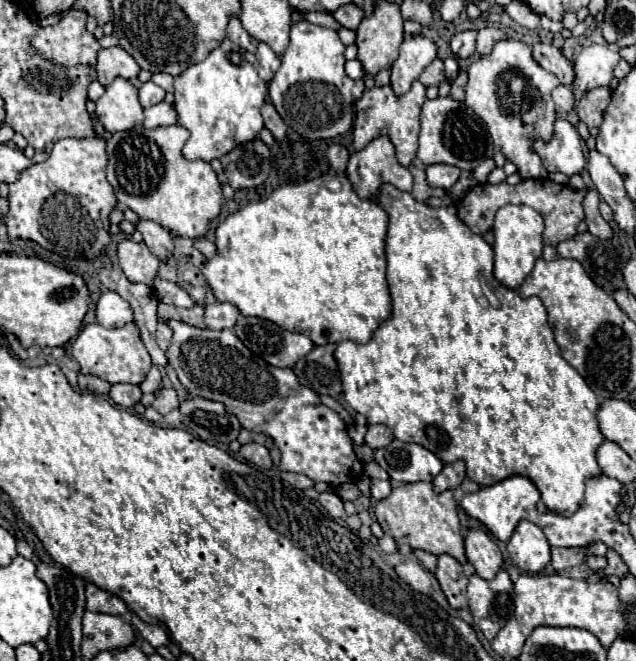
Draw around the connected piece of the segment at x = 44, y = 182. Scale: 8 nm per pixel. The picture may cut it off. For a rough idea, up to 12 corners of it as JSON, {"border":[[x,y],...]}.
{"border":[[57,141],[9,183],[9,237],[71,259],[109,243],[103,141]]}

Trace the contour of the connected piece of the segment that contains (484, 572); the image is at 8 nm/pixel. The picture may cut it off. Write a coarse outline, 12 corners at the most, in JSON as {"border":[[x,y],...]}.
{"border":[[469,529],[465,553],[477,575],[493,579],[503,565],[497,543]]}

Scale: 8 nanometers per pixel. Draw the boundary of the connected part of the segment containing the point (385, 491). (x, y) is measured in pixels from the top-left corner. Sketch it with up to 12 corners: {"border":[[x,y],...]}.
{"border":[[371,479],[371,497],[385,499],[391,483]]}

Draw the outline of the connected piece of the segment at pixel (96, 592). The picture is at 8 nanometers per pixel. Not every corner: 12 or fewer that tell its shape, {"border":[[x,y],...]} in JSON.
{"border":[[87,583],[87,609],[127,615],[119,597]]}

